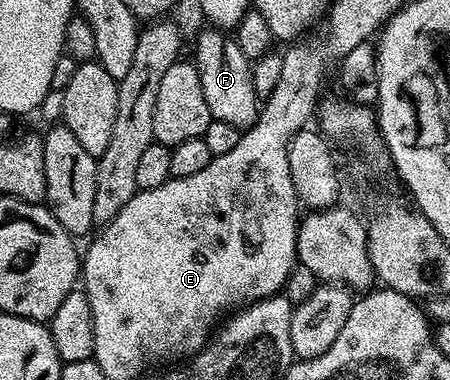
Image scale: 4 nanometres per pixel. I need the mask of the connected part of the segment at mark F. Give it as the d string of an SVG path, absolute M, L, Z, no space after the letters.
M205 27L194 42L196 57L194 64L200 72L202 79L202 95L206 95L206 107L210 107L210 115L213 121L230 123L230 127L238 127L242 131L249 129L256 118L260 116L262 108L261 102L254 91L254 79L252 78L252 67L246 55L242 55L242 47L238 47L235 36L229 35L223 29L215 27Z

